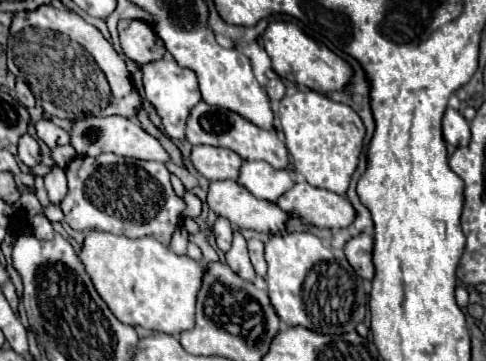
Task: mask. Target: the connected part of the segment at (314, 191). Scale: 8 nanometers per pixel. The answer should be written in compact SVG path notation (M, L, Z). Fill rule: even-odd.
M298 181L286 195L276 201L278 207L300 217L302 223L310 223L316 227L348 227L358 215L352 207L350 199L328 189L312 187L306 181Z

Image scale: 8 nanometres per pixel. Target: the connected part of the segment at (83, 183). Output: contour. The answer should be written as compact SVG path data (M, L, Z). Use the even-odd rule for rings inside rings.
M102 153L98 157L76 157L66 167L66 177L68 195L62 199L60 207L66 215L64 221L72 229L98 229L130 239L154 237L170 247L170 239L182 223L186 203L174 193L166 165Z

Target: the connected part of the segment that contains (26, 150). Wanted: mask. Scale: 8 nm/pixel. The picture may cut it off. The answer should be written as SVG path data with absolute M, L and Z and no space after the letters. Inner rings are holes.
M24 135L18 143L18 157L22 163L26 163L30 169L40 165L40 145L34 137Z

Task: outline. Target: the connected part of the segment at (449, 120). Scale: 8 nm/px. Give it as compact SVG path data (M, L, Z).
M448 107L446 113L444 113L442 133L444 133L446 143L450 143L454 147L466 147L470 143L468 121L458 111L454 111L452 107Z

